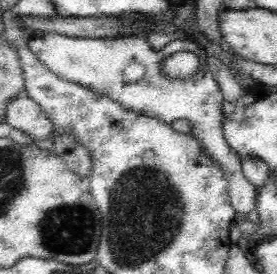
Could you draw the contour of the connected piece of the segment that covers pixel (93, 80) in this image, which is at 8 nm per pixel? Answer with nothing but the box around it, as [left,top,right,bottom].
[22,27,258,218]

